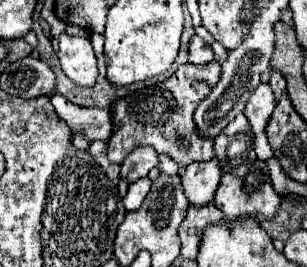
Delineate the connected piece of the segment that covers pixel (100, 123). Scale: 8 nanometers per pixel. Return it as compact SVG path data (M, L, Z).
M51 95L49 101L55 113L71 127L71 131L83 131L87 141L109 141L113 135L113 119L109 109L85 109L67 101L63 95Z

